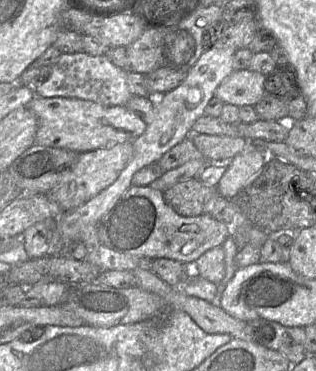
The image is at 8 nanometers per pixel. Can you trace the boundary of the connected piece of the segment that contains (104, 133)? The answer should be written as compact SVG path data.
M35 97L29 107L38 122L35 144L64 148L78 154L134 141L147 128L142 118L125 106L102 105L78 98Z

